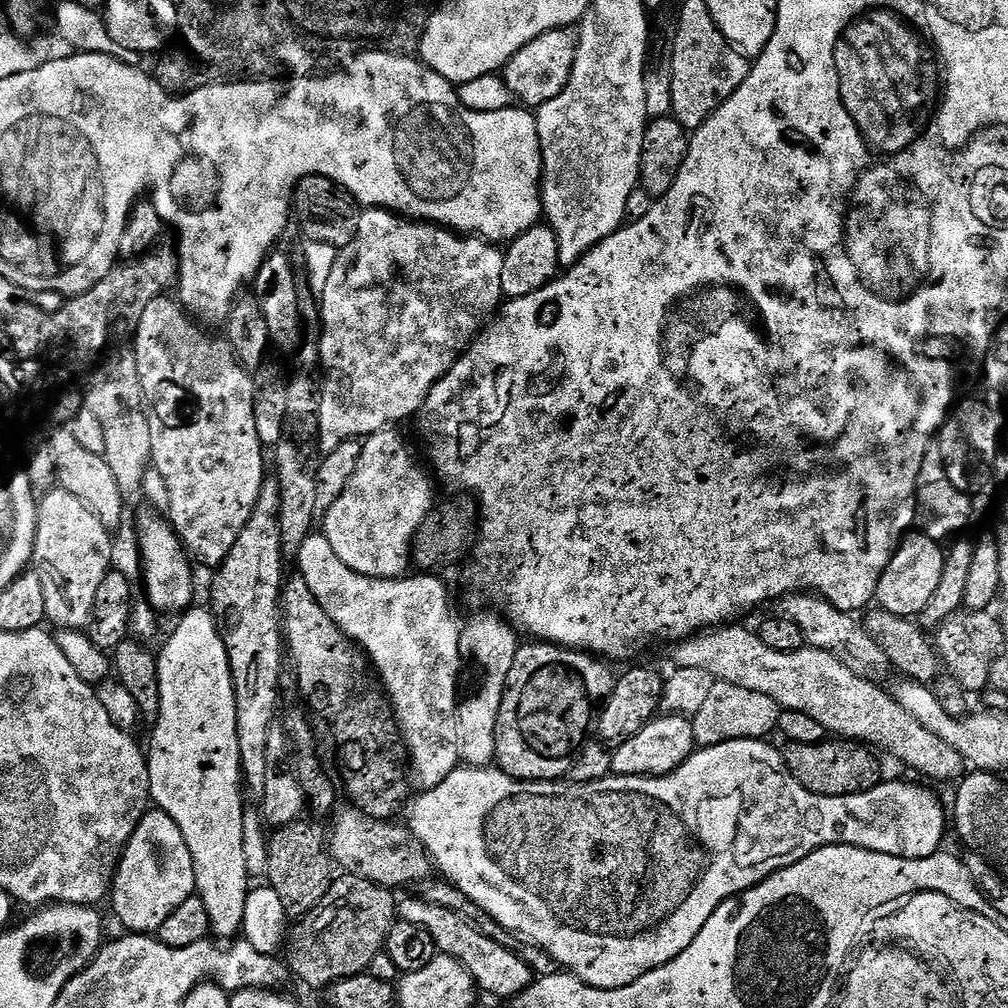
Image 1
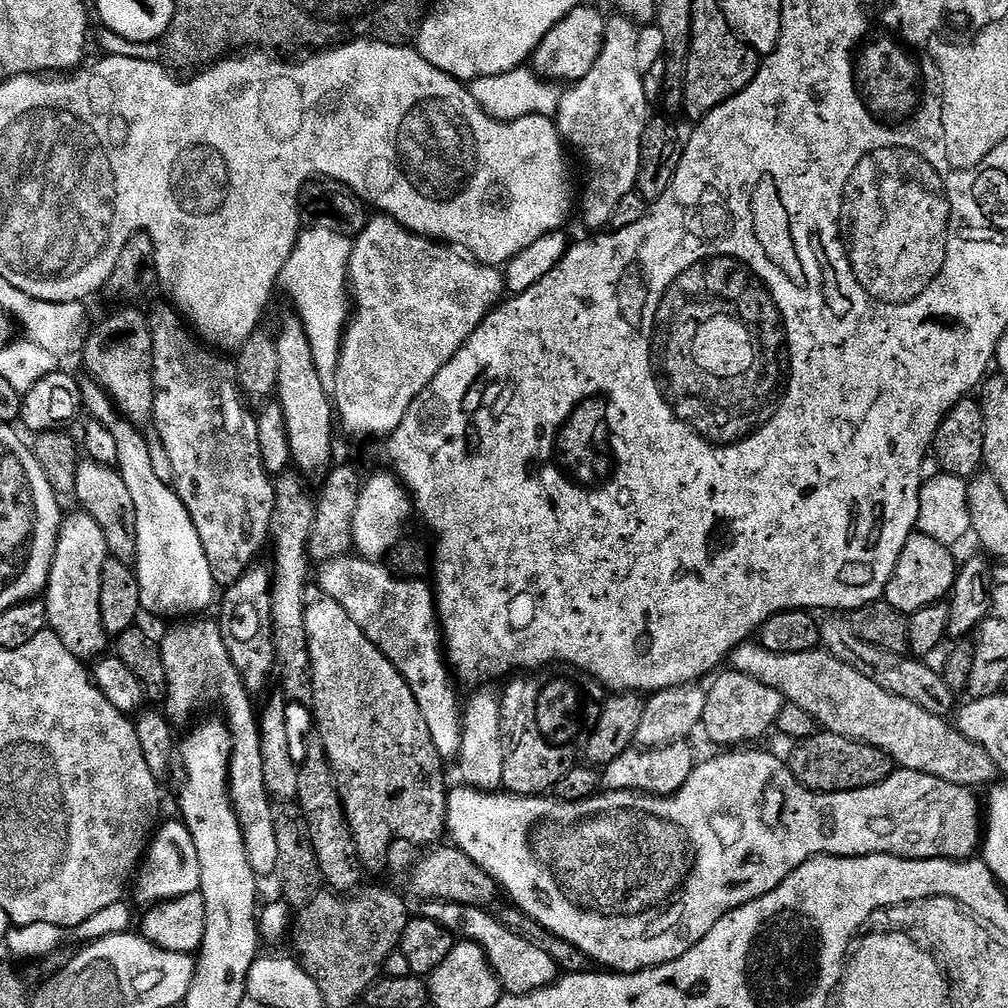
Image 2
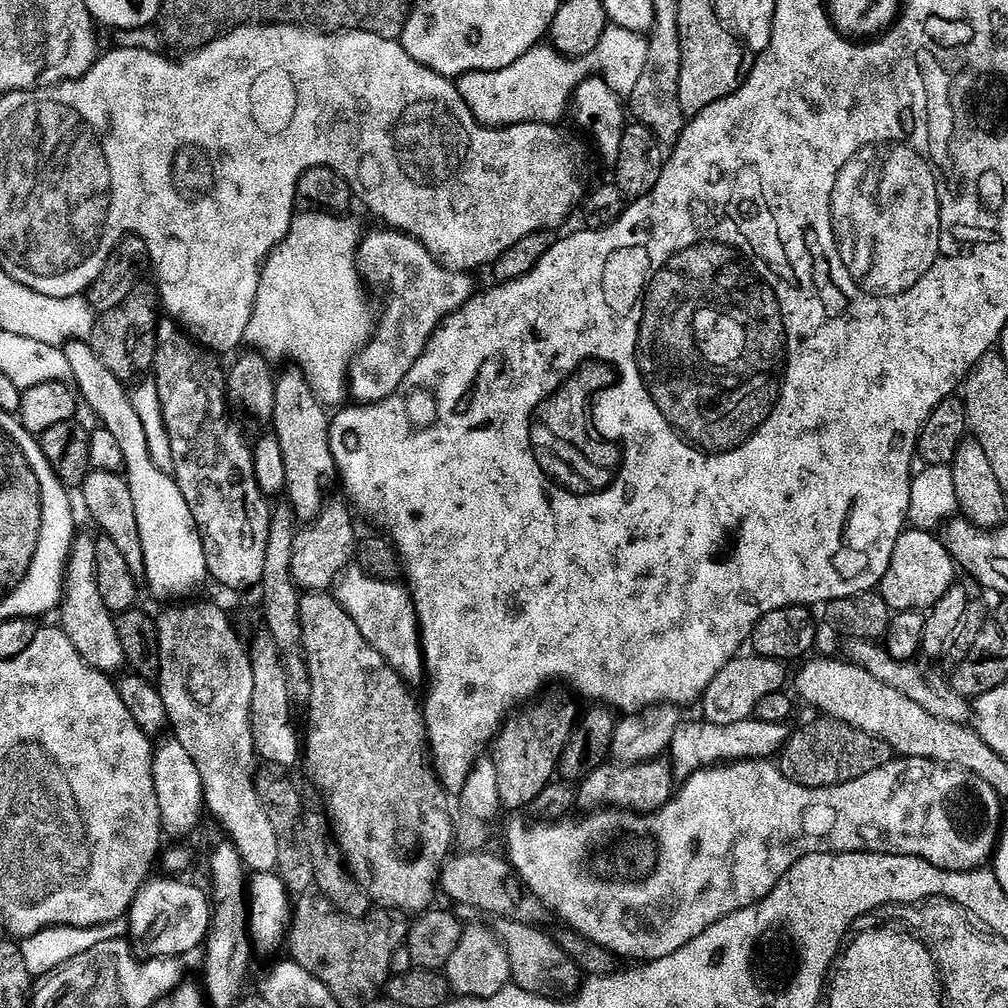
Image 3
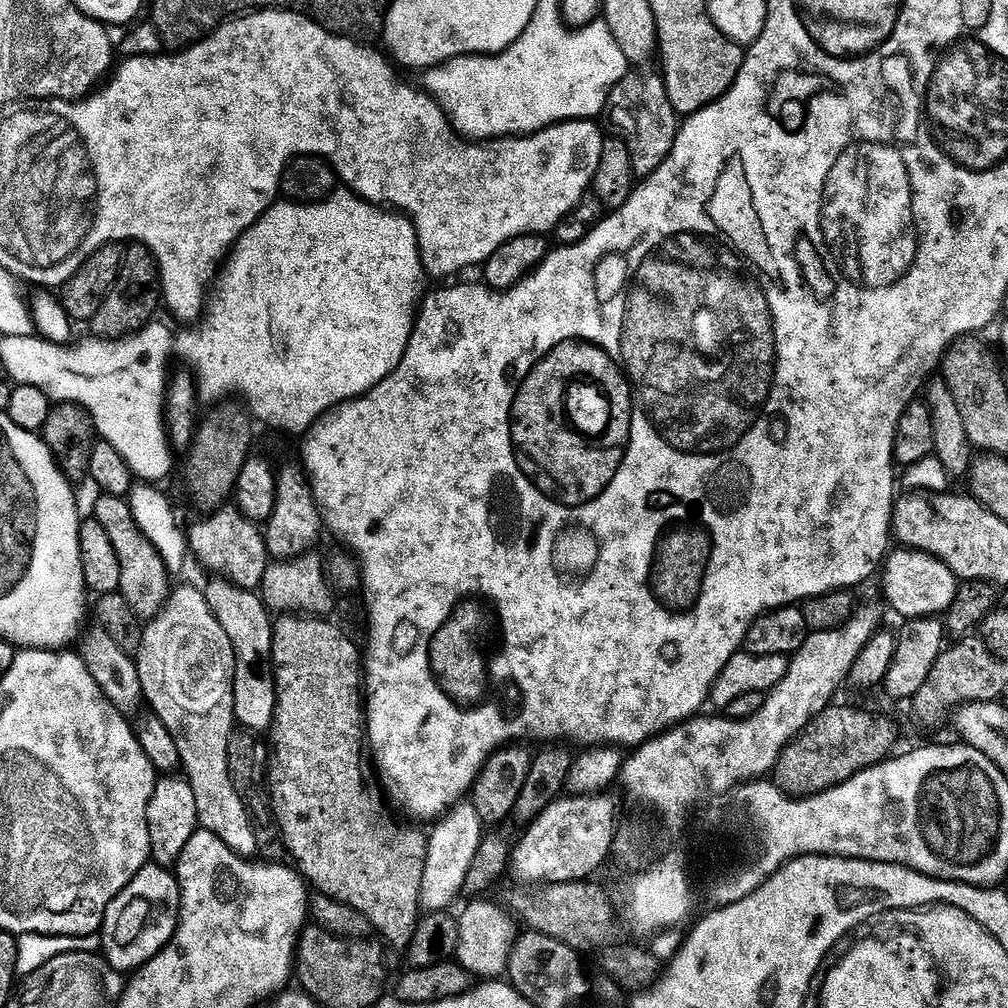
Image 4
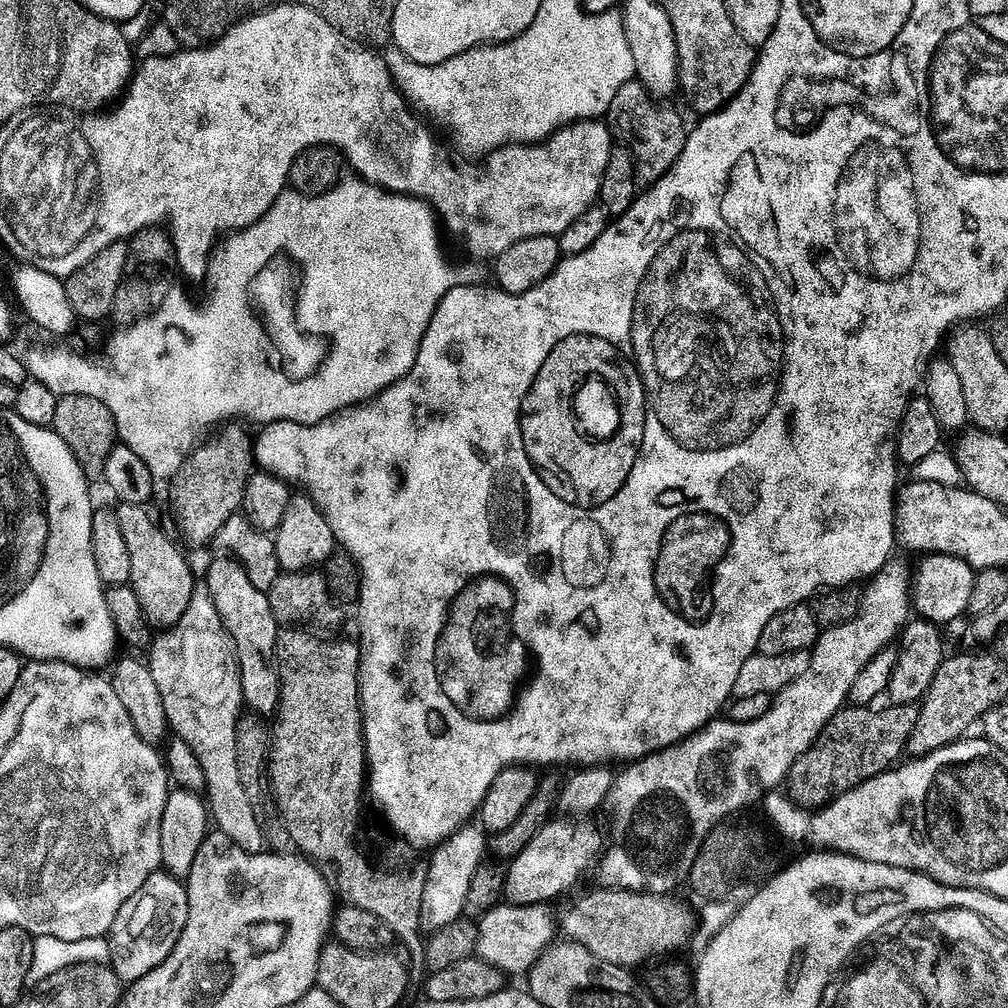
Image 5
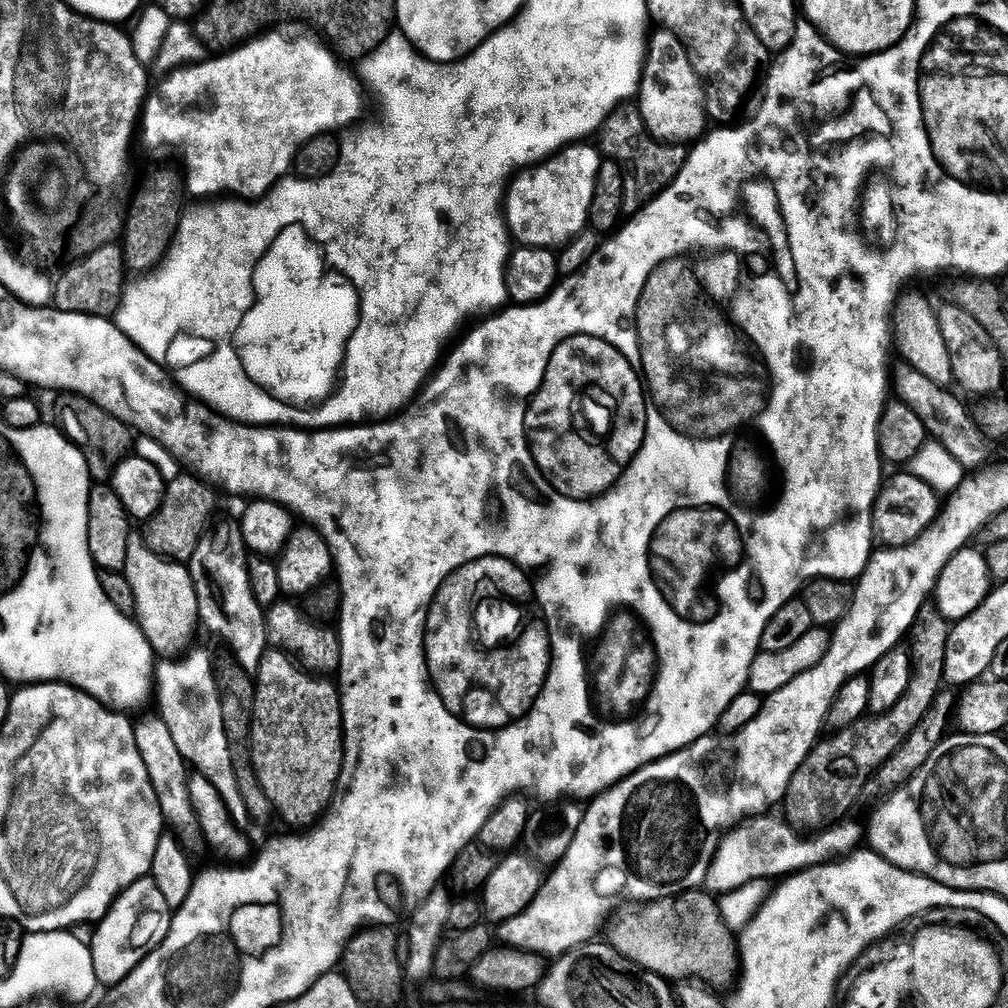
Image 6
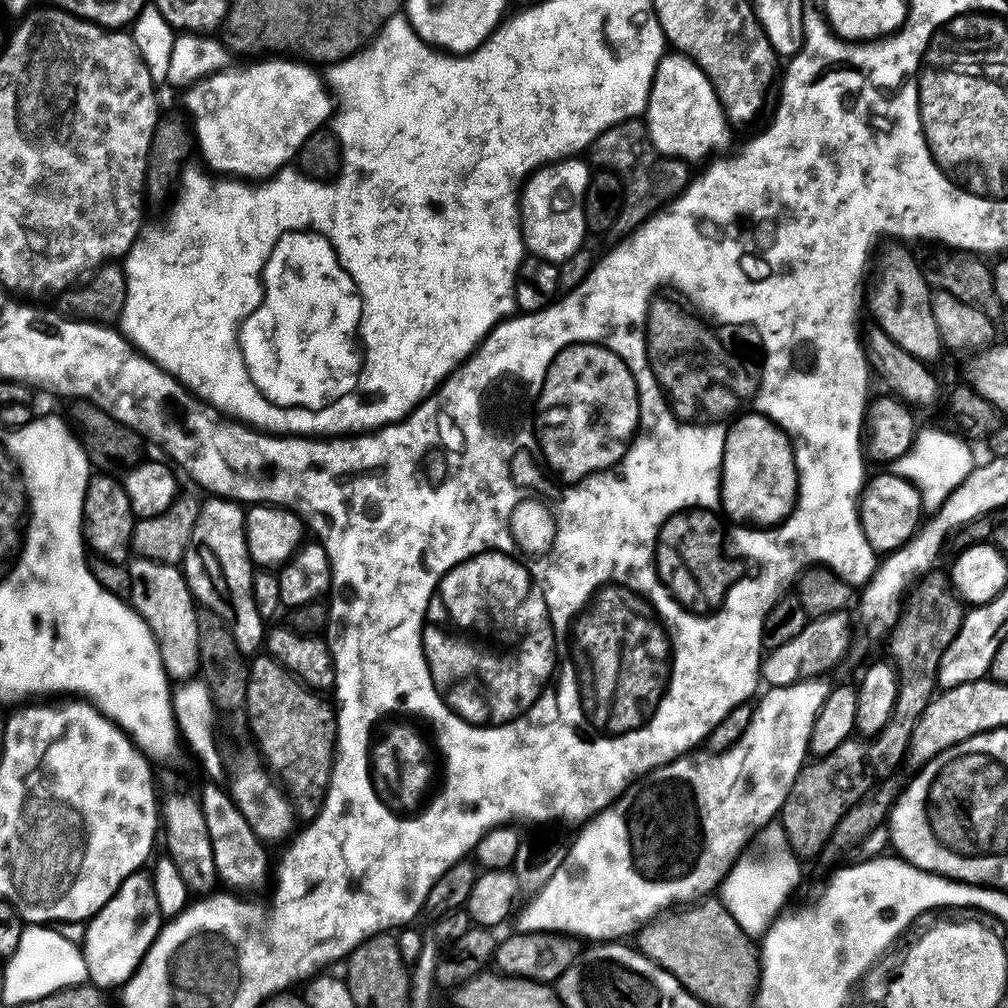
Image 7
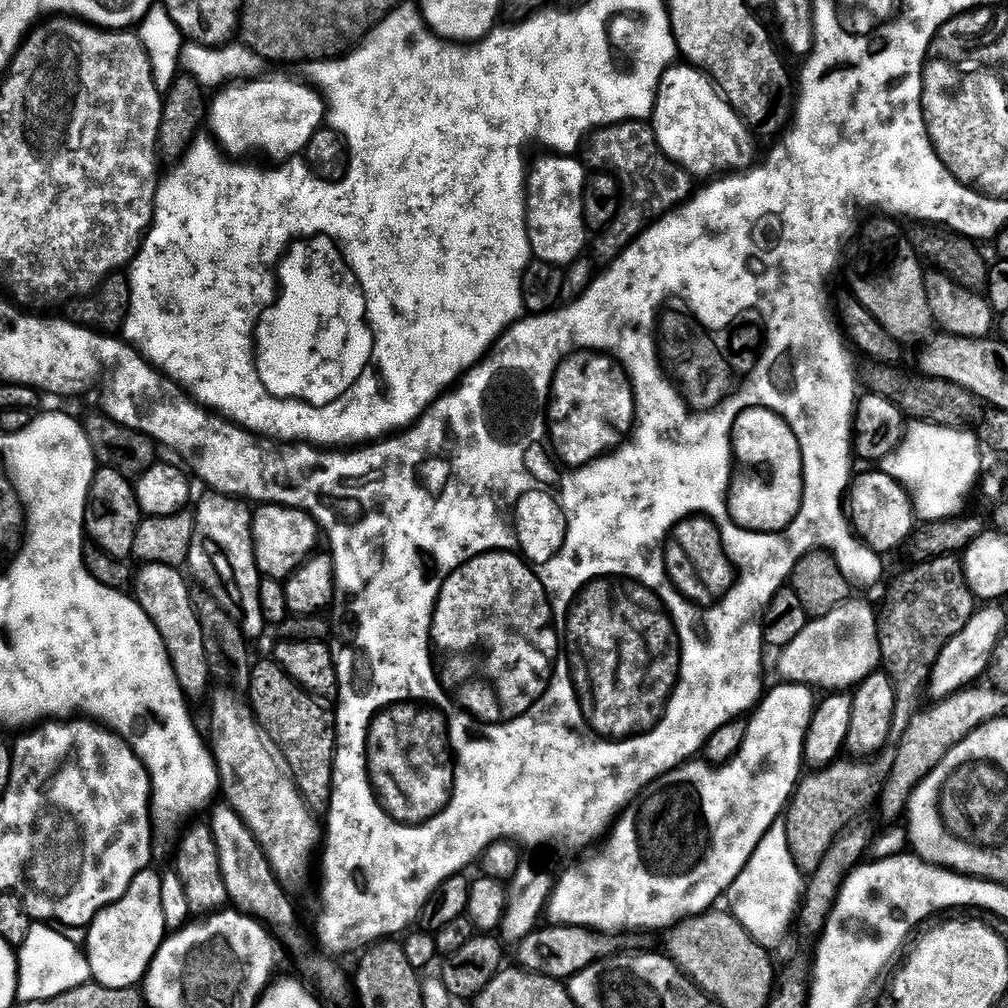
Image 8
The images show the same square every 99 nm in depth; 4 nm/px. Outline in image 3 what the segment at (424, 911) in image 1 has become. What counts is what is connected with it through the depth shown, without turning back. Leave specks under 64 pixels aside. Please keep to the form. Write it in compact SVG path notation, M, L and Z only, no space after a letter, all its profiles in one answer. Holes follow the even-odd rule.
M500 920L498 926L500 926L499 939L502 941L504 949L508 951L510 958L511 983L515 987L535 996L549 998L571 993L577 987L578 971L575 962L560 949L559 943L555 939L552 941L546 933L539 932L539 927L530 924L517 924L510 920Z

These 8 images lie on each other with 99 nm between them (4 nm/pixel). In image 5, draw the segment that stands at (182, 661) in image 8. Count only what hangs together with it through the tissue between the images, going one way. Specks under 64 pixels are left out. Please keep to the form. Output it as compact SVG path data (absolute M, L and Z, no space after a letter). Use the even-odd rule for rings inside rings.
M123 504L115 509L122 526L122 539L126 542L126 550L130 550L130 587L141 603L142 614L153 630L172 630L186 614L190 602L194 598L198 581L192 577L192 568L188 560L168 541L167 536L152 521L147 507Z

